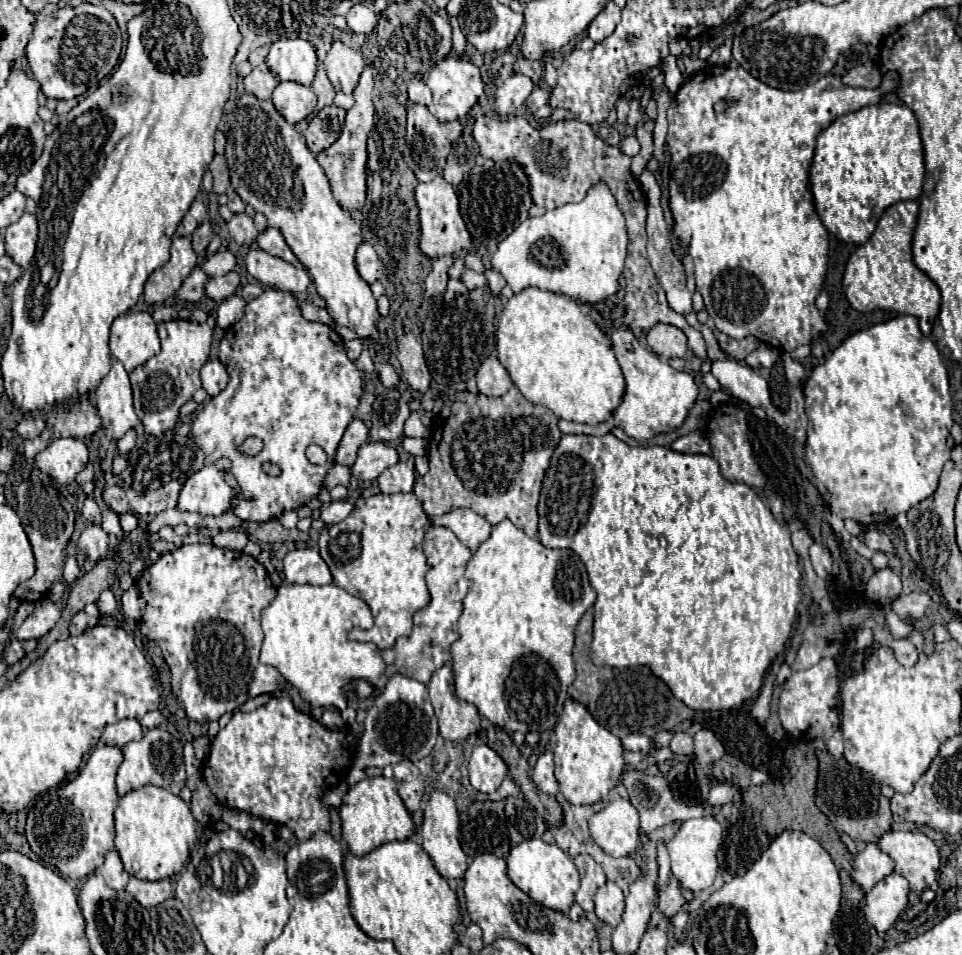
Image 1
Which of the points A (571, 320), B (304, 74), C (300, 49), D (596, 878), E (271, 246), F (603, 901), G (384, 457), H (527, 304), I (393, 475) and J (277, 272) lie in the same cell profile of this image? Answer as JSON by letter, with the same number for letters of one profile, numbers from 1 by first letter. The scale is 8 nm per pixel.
{"A":1,"B":2,"C":2,"D":3,"E":4,"F":5,"G":6,"H":1,"I":7,"J":8}

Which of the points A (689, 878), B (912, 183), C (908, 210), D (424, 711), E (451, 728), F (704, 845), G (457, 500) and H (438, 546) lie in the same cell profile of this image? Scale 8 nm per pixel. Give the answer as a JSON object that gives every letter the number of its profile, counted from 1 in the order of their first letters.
{"A":1,"B":2,"C":3,"D":4,"E":5,"F":1,"G":6,"H":7}

